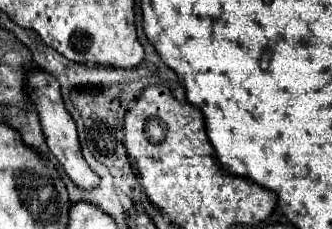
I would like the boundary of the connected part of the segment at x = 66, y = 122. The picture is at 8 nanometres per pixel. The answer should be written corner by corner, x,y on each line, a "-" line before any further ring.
32,73
28,77
28,89
30,89
30,97
32,97
34,105
36,105
36,111
40,115
40,123
42,123
42,131
46,135
46,143
48,143
50,151
54,153
54,157
58,159
58,163
64,167
68,177
80,189
94,189
94,187
98,187
100,177
90,169
90,165
82,157
80,143
78,143
78,133
76,133
76,123
74,123
74,119
70,117
70,113
64,107
64,101
60,97
58,81
52,75
46,75
46,73

